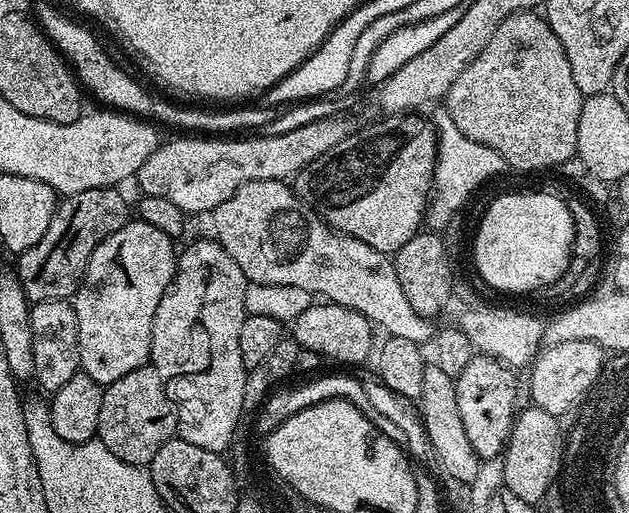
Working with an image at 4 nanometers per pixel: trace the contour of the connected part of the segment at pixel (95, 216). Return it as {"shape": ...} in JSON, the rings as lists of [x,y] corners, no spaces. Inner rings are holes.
{"shape":[[[117,186],[86,189],[65,196],[55,206],[52,225],[32,249],[17,256],[16,274],[23,292],[31,304],[57,299],[73,300],[84,281],[86,266],[100,241],[112,237],[131,218],[126,199]],[[63,202],[63,203],[62,203]]]}

